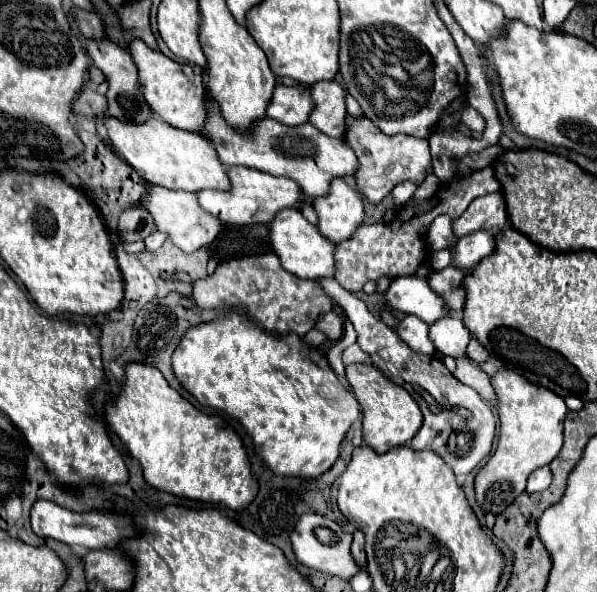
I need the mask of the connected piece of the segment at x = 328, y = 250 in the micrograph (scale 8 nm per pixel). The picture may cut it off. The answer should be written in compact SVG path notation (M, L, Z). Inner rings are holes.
M282 208L274 216L274 220L270 222L270 244L280 258L282 268L286 268L288 272L296 272L296 276L310 280L334 276L334 244L330 244L330 240L326 240L320 230L310 224L296 208Z

